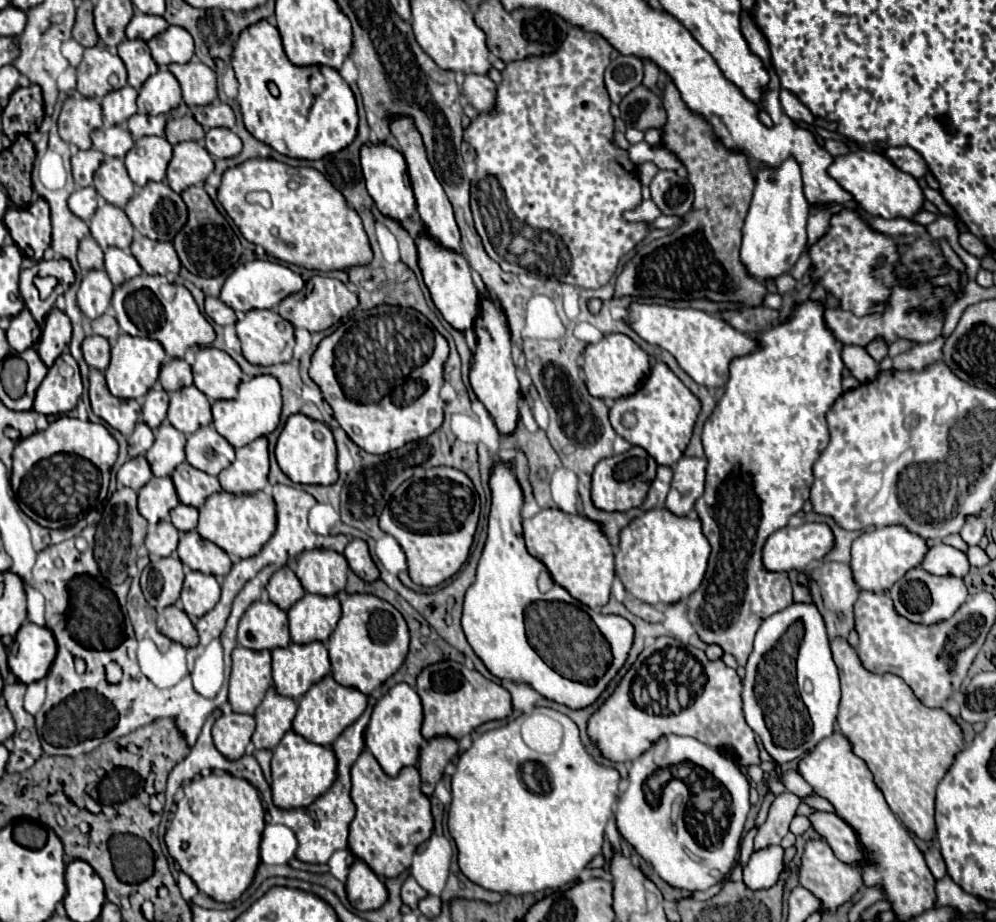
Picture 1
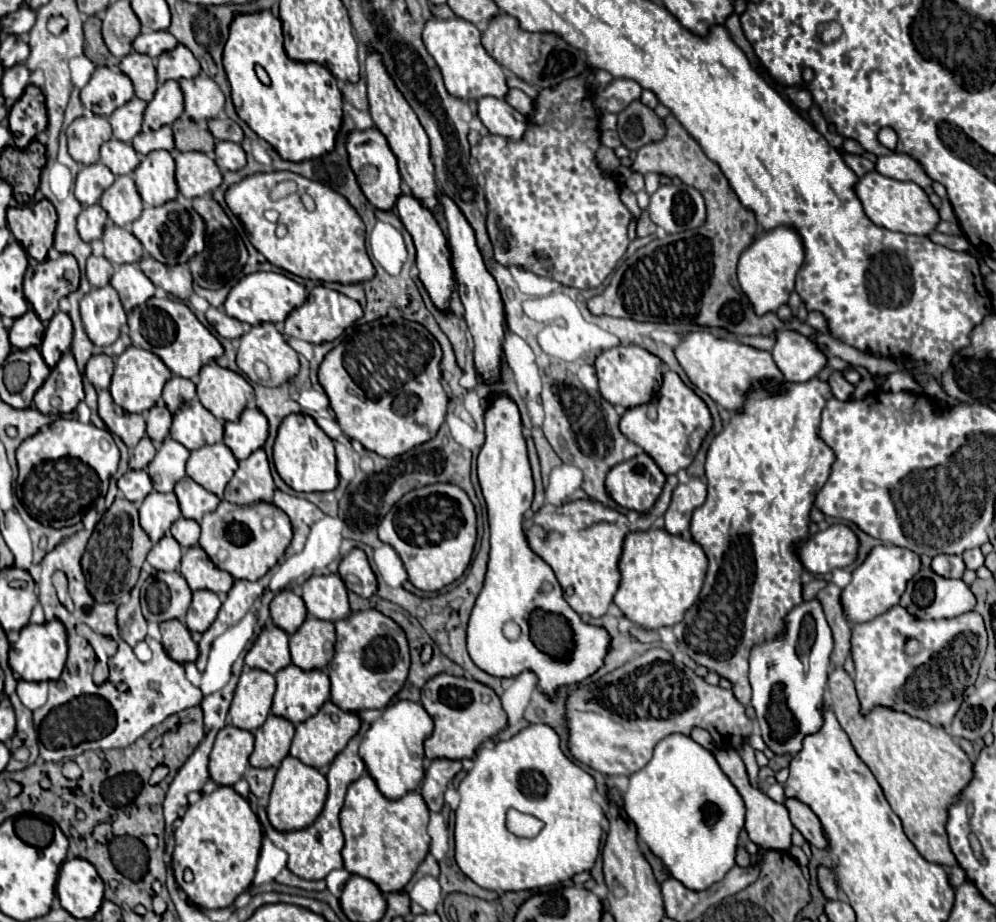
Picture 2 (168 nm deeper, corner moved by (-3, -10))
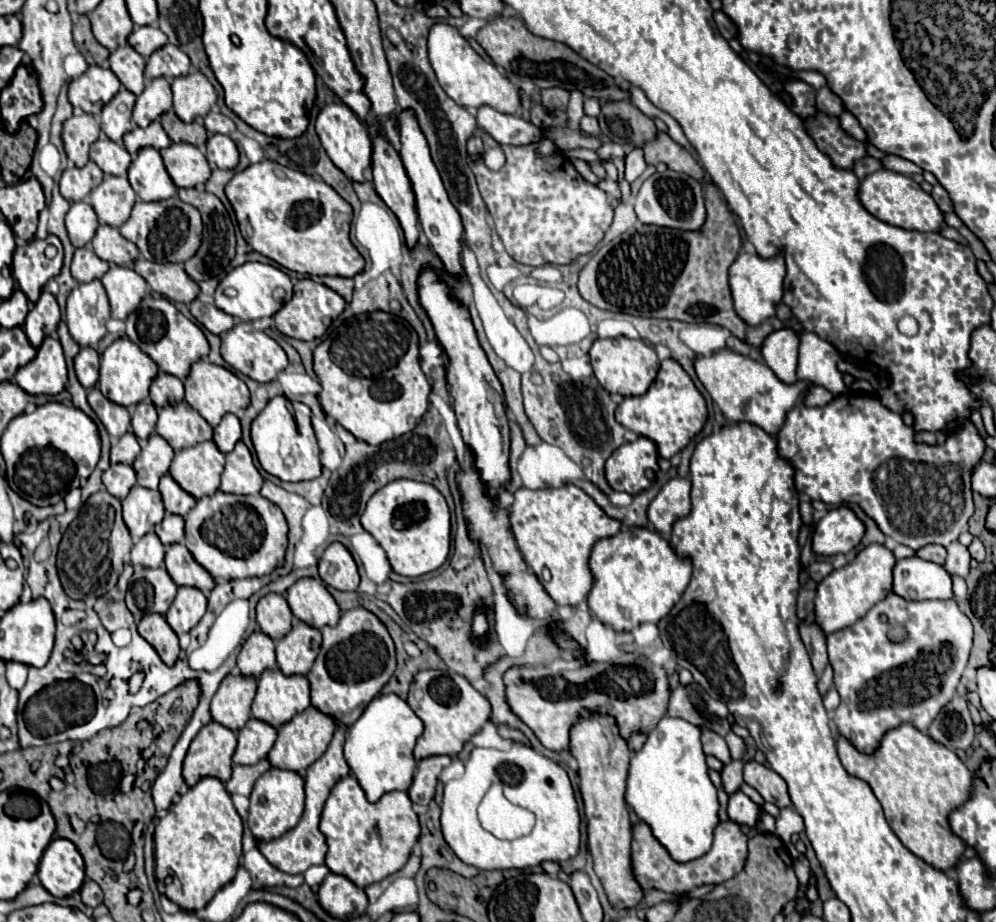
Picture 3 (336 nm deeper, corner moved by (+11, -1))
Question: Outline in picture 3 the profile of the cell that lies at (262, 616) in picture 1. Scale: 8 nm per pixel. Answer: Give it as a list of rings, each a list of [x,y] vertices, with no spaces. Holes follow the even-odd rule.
[[[254,631],[242,645],[238,653],[238,669],[242,675],[260,677],[262,671],[276,667],[276,655],[274,655],[274,641],[262,633]]]

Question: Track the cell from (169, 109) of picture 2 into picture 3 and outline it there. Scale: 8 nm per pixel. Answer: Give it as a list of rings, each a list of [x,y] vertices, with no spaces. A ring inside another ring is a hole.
[[[156,77],[146,83],[146,89],[138,95],[132,119],[136,125],[146,127],[150,121],[160,119],[172,107],[172,89],[166,77]]]

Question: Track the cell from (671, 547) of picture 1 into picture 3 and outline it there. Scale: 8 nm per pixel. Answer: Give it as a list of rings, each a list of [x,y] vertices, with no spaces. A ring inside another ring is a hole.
[[[630,527],[620,531],[618,535],[604,537],[594,545],[592,557],[590,557],[590,569],[594,573],[594,587],[588,595],[588,603],[594,617],[602,623],[612,625],[616,631],[632,631],[646,621],[658,623],[664,615],[668,615],[668,611],[682,597],[690,581],[692,561],[690,557],[684,557],[684,559],[678,557],[678,553],[660,533],[650,531],[646,527]]]

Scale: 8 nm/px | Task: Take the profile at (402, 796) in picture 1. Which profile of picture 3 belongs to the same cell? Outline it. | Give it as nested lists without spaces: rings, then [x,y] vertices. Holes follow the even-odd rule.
[[[348,775],[342,777],[330,791],[324,803],[320,831],[326,835],[328,843],[328,869],[332,873],[348,877],[352,883],[364,889],[376,881],[386,879],[406,865],[412,847],[418,841],[420,823],[406,791],[390,791],[382,795],[380,801],[370,803],[358,779],[354,775]]]

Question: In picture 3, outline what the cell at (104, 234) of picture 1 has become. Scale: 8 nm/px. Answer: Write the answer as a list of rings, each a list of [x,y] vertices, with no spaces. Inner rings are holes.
[[[102,223],[96,229],[96,235],[92,239],[92,249],[100,259],[116,265],[128,265],[138,257],[136,245],[124,239],[116,227],[110,227],[106,223]]]

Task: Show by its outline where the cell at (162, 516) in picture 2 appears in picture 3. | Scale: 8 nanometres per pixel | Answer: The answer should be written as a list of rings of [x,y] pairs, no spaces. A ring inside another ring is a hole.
[[[132,487],[128,497],[122,501],[124,523],[128,525],[134,539],[140,539],[164,517],[164,505],[158,489]]]

